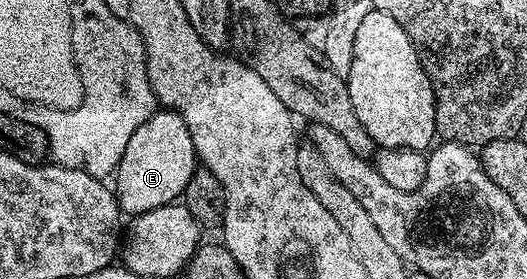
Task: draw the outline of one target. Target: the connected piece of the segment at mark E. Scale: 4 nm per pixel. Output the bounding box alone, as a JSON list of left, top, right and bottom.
[115,109,199,217]

